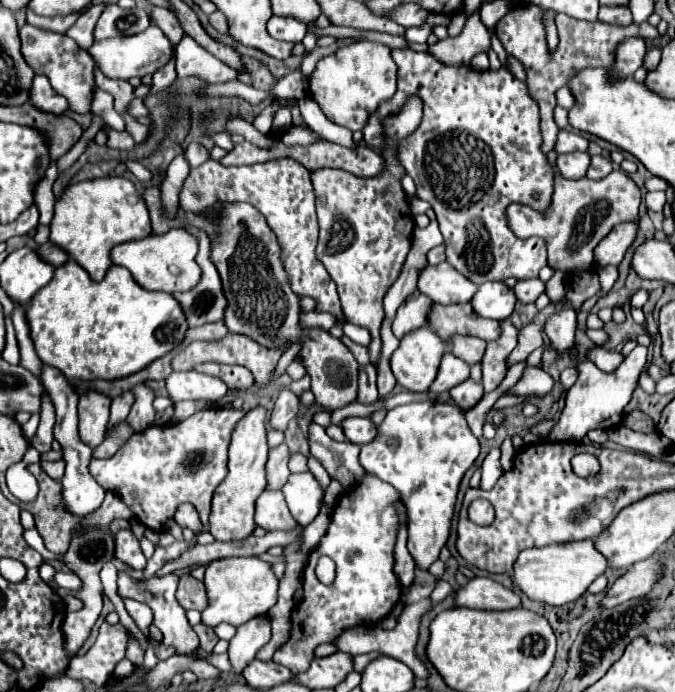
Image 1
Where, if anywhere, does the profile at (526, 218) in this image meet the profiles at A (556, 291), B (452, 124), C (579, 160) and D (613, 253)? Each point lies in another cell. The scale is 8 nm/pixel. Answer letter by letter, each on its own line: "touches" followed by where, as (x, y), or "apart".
A: touches (562, 271)
B: touches (534, 209)
C: touches (570, 179)
D: touches (605, 236)

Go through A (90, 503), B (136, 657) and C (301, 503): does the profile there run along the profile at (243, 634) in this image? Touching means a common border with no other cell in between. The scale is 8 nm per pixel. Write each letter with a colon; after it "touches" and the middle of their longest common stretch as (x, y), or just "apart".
A: apart
B: apart
C: apart

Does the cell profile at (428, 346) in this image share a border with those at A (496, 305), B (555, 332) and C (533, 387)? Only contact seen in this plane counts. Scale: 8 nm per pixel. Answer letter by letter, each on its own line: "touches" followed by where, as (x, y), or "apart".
A: apart
B: apart
C: apart

